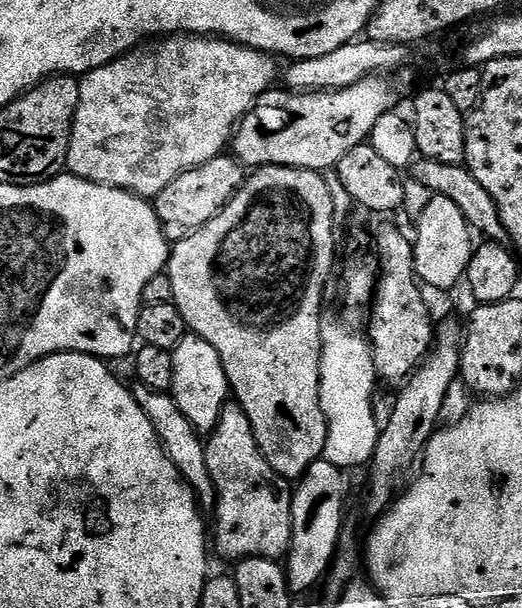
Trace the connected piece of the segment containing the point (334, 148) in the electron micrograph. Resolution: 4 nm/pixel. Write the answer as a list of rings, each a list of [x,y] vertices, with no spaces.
[[[367,76],[343,90],[287,92],[278,89],[271,88],[262,94],[258,103],[242,117],[232,135],[233,157],[243,167],[291,166],[319,172],[335,169],[352,148],[363,145],[373,135],[375,128],[385,119],[382,117],[402,98],[402,90],[394,76]]]

